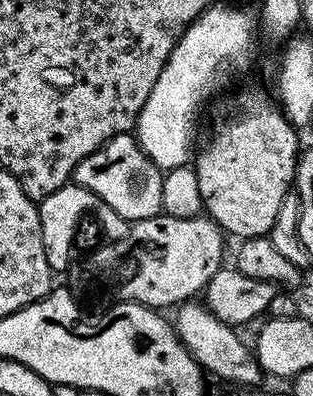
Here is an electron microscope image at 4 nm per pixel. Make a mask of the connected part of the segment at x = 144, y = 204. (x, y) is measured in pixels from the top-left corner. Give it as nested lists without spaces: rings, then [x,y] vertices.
[[[119,133],[76,163],[73,181],[93,191],[117,215],[134,223],[163,213],[163,174],[164,170],[156,167],[131,133]]]

